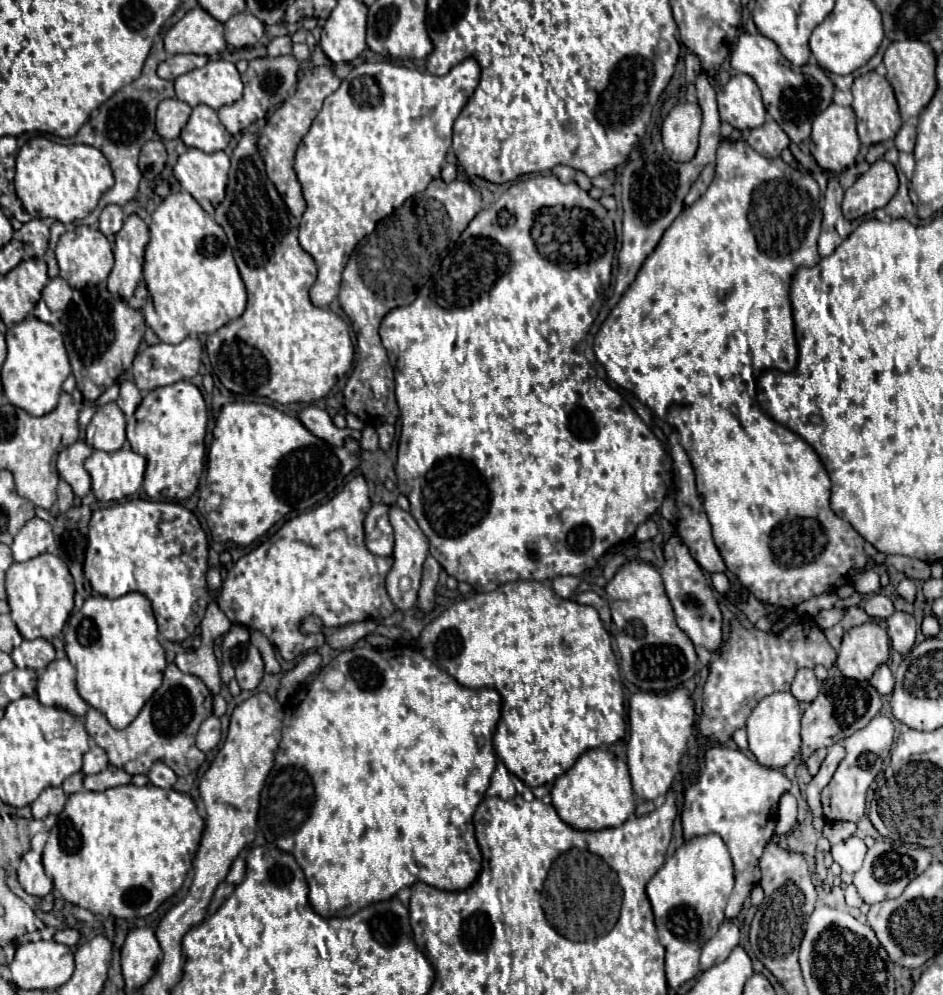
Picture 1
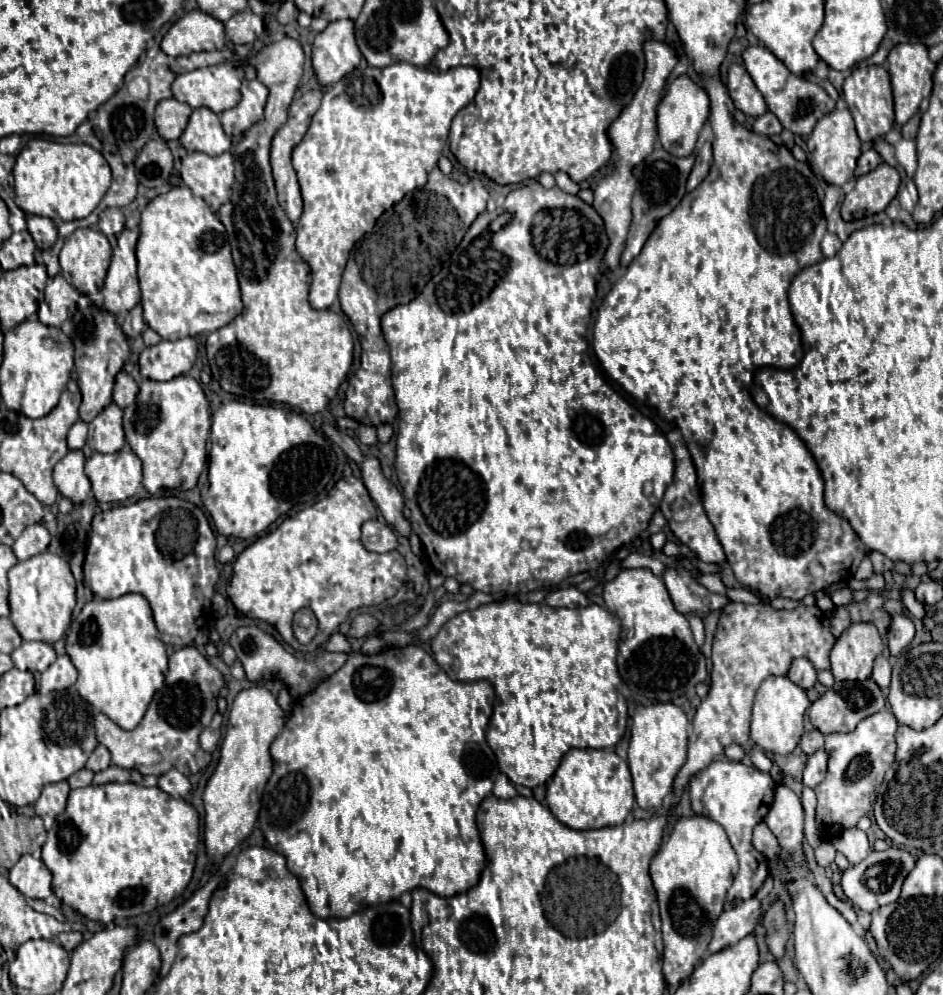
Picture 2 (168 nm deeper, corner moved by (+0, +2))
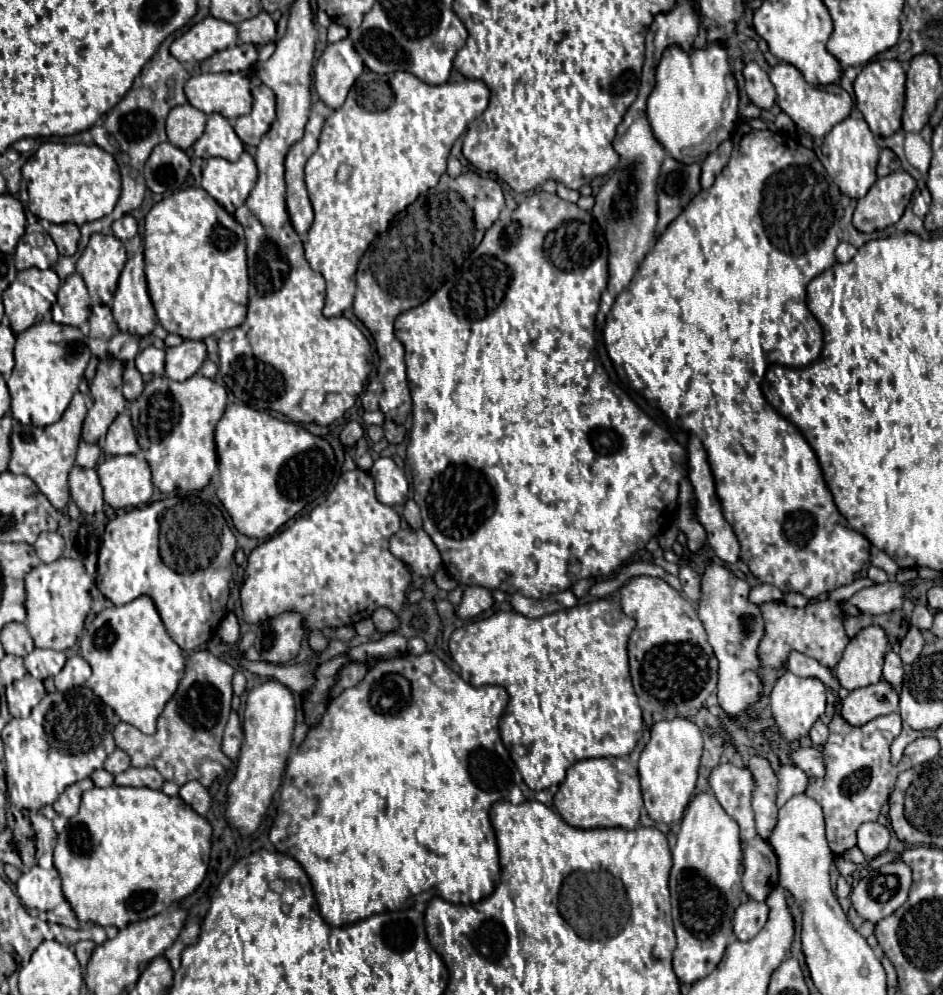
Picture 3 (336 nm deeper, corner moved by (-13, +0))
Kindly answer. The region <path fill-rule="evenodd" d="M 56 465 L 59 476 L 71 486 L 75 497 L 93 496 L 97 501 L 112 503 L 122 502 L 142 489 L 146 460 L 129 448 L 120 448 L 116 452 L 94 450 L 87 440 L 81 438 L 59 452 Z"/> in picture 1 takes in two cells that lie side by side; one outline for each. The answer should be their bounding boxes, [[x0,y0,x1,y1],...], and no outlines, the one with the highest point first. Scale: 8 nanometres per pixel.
[[56,438,93,497],[84,448,146,502]]

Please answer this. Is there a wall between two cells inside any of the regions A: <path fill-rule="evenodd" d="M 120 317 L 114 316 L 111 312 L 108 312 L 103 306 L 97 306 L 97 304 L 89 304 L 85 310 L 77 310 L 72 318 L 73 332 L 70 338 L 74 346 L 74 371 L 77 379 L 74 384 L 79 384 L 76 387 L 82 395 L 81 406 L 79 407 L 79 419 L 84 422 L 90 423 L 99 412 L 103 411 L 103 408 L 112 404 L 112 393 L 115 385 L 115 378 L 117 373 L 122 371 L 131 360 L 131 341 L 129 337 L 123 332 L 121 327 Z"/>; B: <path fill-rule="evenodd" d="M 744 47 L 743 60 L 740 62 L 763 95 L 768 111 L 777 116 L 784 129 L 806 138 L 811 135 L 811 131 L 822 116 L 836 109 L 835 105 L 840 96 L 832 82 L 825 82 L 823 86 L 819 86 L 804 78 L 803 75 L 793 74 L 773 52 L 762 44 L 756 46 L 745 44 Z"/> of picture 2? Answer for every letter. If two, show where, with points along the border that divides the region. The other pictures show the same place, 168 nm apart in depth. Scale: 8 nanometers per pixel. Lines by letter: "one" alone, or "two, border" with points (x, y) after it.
A: one
B: one

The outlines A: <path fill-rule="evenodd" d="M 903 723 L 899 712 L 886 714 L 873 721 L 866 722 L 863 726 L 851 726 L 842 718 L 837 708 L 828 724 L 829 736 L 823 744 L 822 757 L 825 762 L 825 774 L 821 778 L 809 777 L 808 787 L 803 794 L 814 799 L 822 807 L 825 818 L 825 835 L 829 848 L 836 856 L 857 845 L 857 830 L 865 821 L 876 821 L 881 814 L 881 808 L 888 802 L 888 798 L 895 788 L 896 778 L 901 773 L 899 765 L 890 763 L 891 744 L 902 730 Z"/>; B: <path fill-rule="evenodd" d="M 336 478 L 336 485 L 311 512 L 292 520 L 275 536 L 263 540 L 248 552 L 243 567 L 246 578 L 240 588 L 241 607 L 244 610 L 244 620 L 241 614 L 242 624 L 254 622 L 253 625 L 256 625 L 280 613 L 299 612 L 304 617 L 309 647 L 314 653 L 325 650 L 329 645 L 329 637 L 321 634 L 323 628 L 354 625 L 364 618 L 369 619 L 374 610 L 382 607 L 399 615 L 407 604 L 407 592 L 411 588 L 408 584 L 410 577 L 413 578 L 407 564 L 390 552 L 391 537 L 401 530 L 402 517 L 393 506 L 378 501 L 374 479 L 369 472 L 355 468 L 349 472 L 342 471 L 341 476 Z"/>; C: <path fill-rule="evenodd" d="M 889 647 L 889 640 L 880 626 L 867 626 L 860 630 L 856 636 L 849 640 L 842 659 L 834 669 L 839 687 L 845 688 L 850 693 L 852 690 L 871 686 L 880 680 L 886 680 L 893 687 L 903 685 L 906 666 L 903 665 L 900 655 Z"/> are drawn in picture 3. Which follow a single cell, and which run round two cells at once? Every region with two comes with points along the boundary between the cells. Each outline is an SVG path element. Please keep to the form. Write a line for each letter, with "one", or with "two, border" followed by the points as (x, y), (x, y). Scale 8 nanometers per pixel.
A: one
B: one
C: two, border (889, 648), (883, 657), (883, 679)

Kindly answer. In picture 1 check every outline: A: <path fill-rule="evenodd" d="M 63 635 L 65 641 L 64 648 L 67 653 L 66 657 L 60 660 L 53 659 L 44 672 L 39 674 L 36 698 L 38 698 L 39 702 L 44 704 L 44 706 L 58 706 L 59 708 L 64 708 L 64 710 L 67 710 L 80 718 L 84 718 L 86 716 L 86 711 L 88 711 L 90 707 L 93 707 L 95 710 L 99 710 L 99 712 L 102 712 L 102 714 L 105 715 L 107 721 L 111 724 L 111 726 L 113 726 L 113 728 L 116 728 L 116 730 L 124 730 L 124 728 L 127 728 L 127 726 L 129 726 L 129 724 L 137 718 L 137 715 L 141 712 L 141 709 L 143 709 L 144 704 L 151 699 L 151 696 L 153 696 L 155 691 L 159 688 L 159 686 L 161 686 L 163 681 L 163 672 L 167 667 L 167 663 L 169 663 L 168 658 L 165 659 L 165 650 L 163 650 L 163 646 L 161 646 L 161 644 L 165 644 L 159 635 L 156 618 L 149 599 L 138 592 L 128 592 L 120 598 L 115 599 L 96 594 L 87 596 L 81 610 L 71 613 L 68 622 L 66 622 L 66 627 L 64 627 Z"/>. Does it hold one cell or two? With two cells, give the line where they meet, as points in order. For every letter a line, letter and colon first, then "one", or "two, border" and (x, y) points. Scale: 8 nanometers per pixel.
A: two, border (66, 656), (75, 671), (76, 691), (89, 707)

